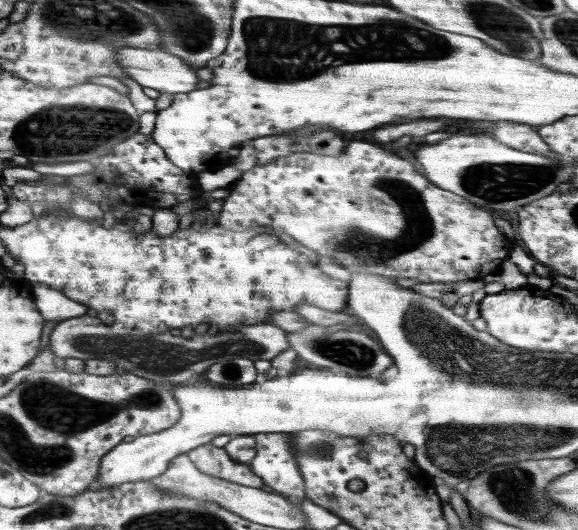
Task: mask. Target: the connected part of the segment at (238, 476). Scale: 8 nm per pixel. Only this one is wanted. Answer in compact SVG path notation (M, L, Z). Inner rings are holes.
M209 442L190 450L187 456L205 474L248 487L265 488L263 480L251 470L250 463L231 460L223 447L215 447Z

